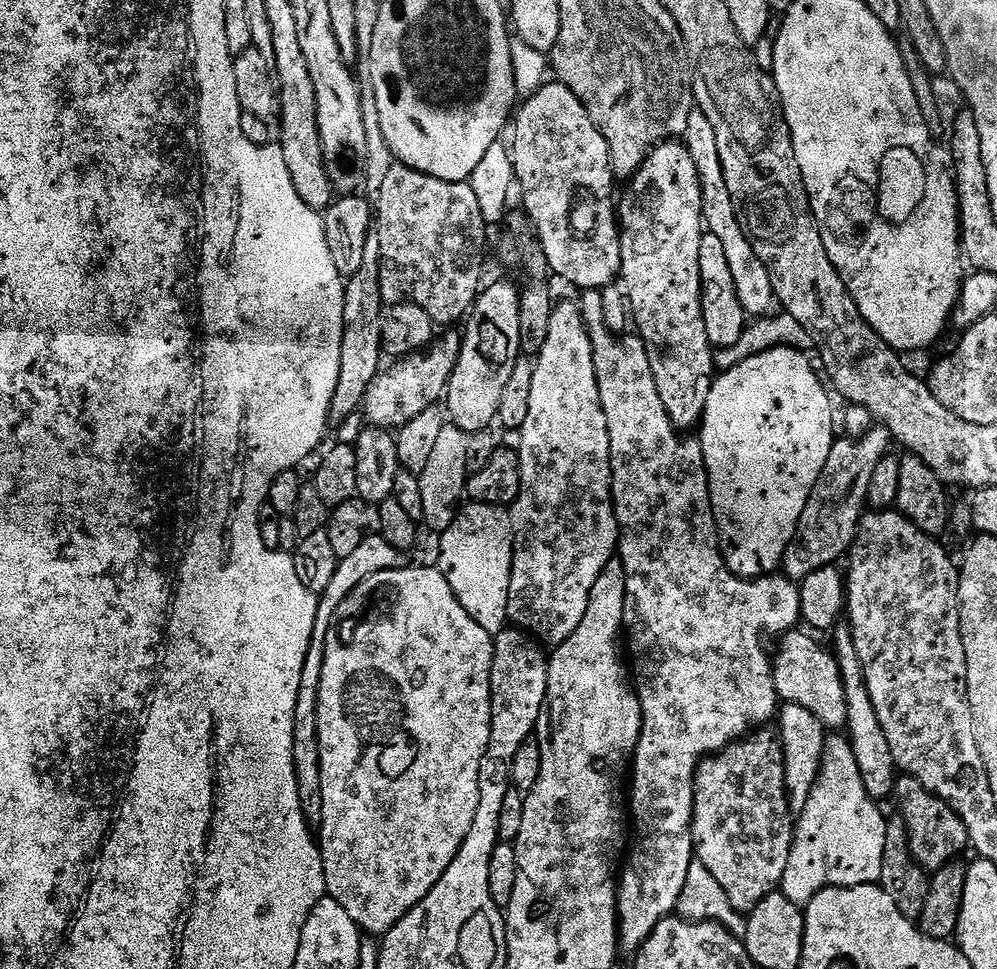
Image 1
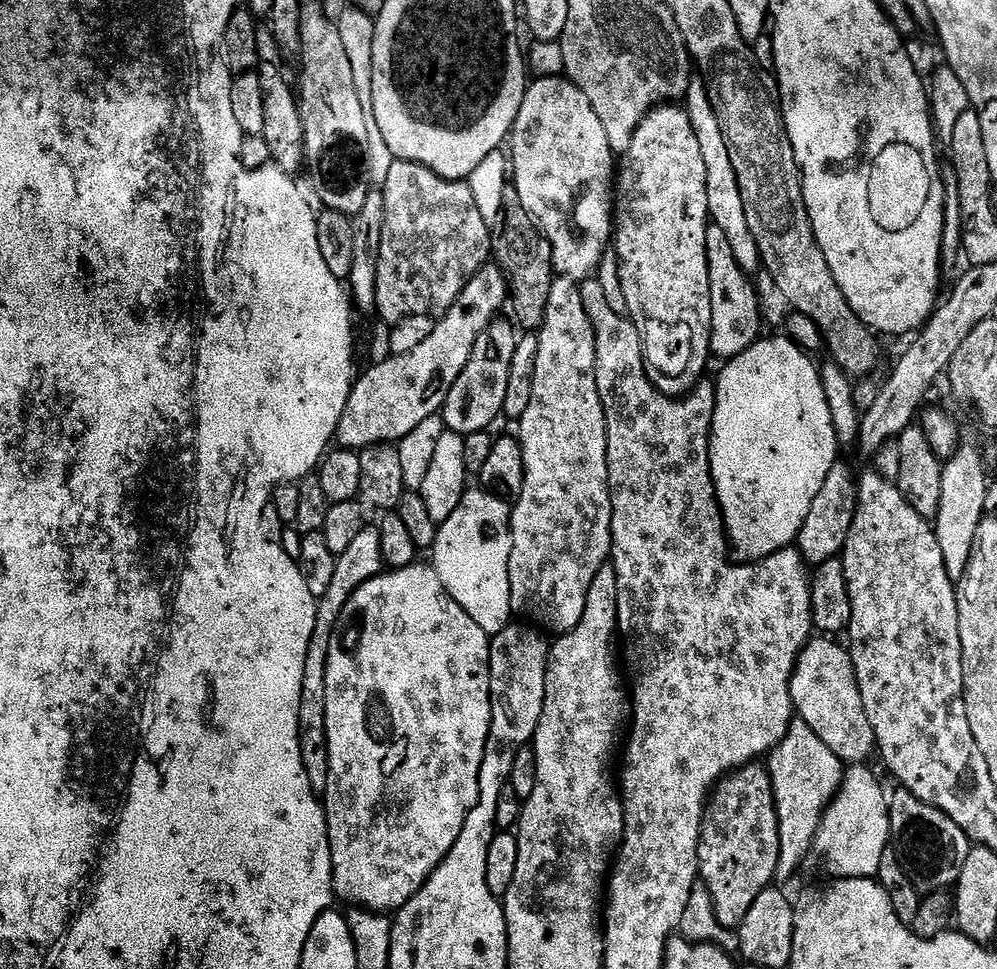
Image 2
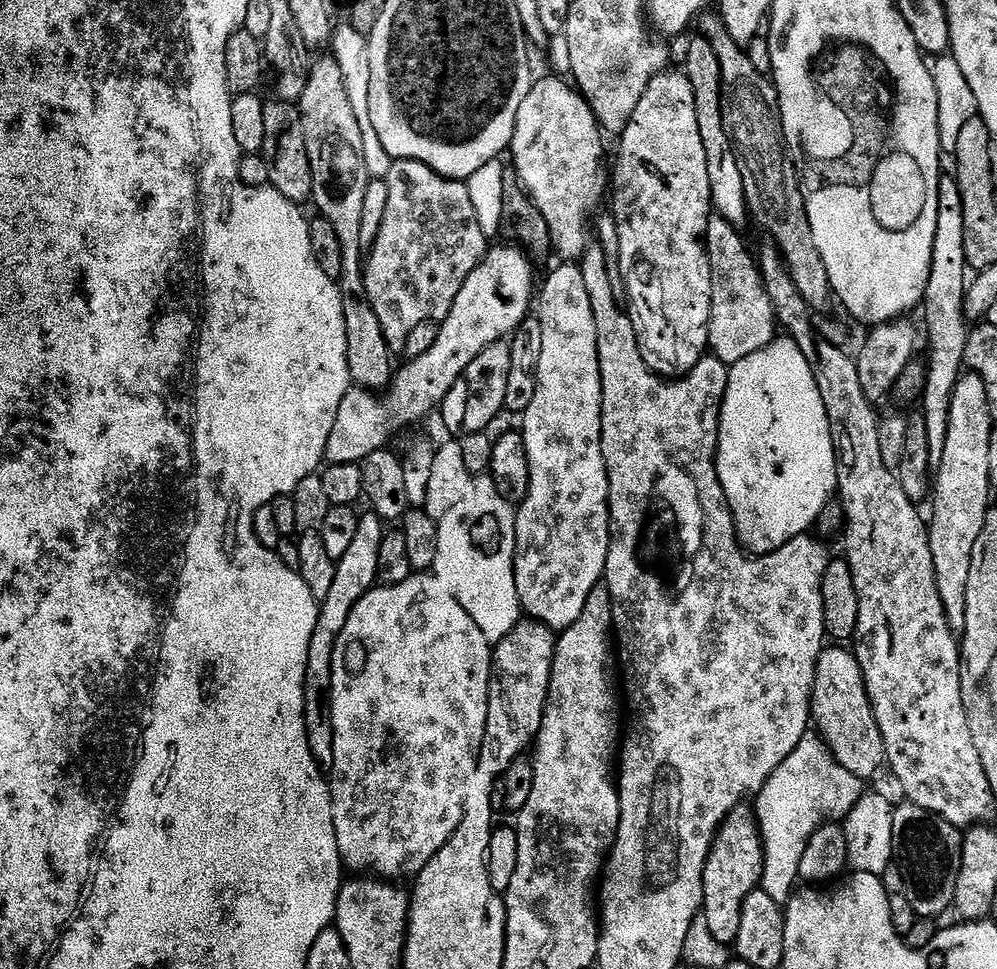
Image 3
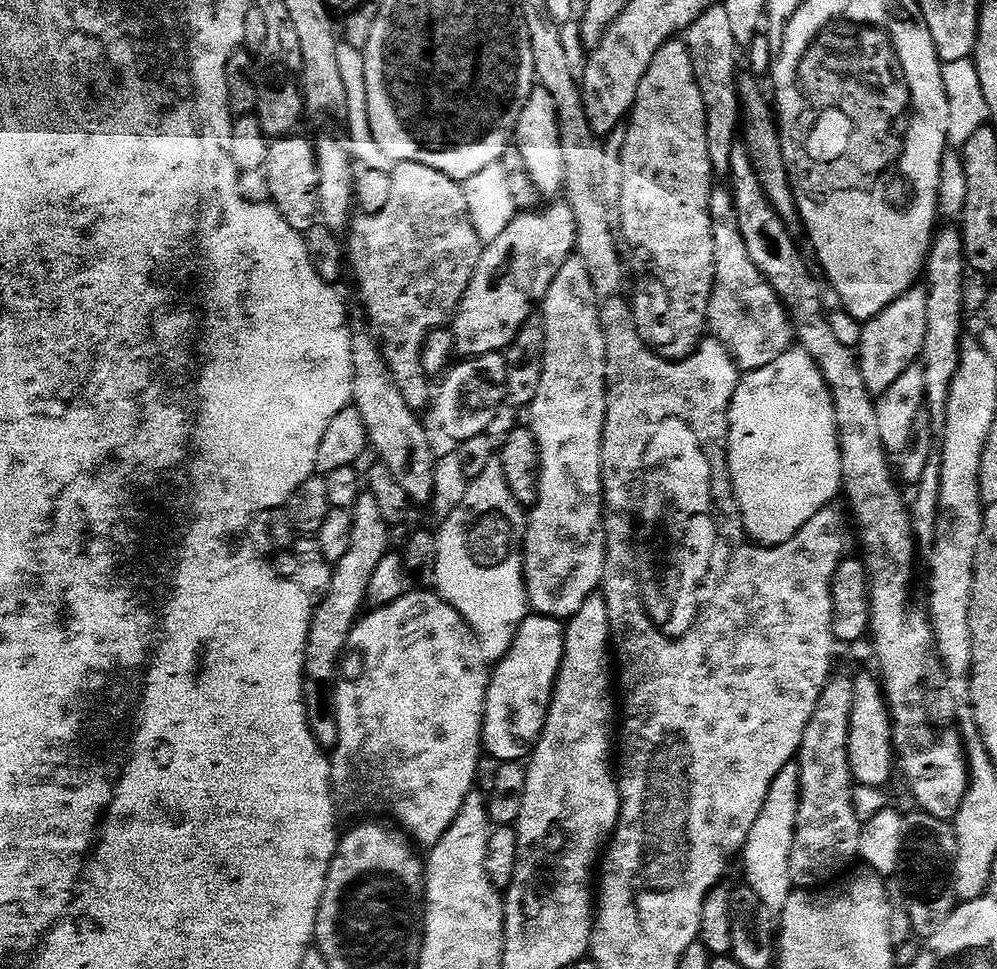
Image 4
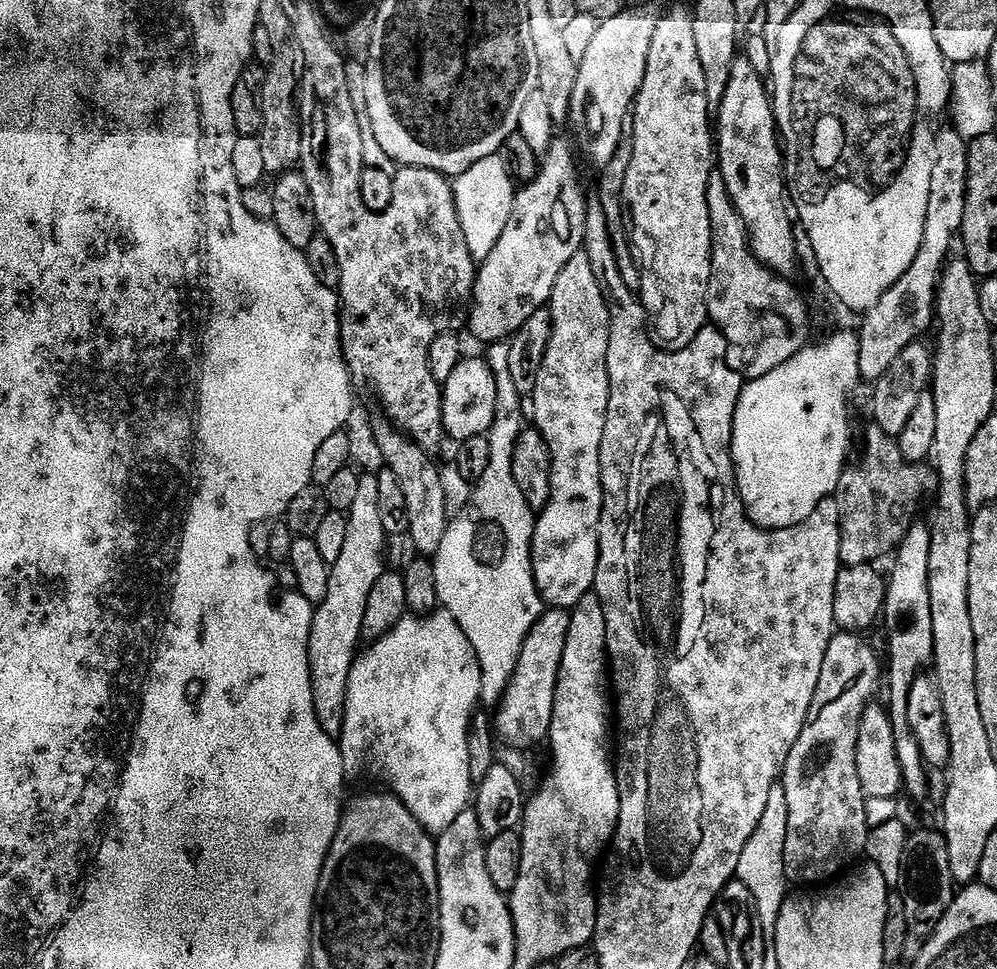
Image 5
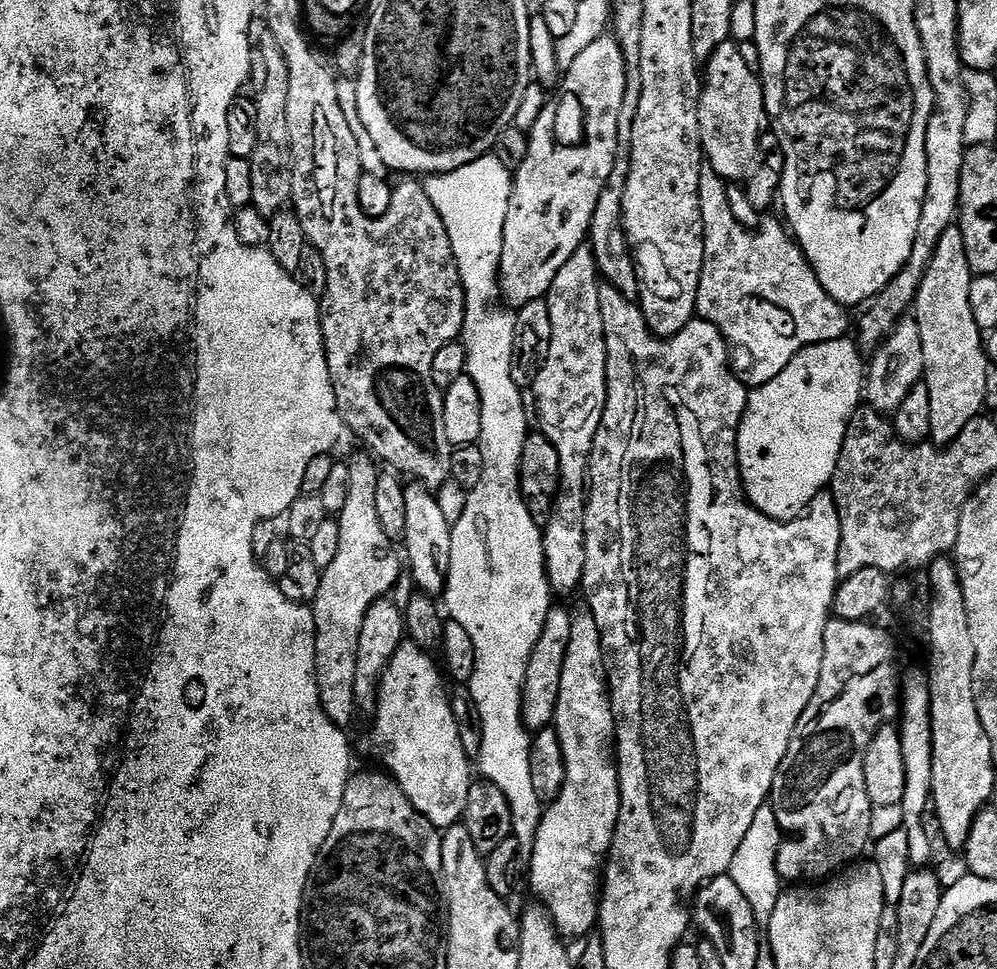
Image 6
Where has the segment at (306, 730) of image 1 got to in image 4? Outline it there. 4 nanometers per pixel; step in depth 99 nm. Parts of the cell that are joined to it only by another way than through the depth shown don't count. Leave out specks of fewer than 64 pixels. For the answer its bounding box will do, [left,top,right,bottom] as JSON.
[304,491,390,750]

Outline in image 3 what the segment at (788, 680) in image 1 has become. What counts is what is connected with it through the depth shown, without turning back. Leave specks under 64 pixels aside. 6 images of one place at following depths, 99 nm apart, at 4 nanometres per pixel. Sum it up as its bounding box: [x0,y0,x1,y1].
[811,646,886,782]

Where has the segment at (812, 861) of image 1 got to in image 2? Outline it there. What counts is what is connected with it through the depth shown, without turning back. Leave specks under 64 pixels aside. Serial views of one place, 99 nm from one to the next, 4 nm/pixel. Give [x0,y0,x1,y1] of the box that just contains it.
[814,766,892,880]

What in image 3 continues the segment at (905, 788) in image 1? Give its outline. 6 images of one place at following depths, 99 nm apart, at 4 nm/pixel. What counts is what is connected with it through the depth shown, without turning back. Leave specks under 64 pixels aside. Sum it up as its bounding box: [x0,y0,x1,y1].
[892,802,964,920]

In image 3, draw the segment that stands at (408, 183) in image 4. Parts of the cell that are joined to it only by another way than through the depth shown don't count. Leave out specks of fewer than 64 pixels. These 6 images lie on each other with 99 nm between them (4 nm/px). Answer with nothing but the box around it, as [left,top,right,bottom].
[364,160,490,354]

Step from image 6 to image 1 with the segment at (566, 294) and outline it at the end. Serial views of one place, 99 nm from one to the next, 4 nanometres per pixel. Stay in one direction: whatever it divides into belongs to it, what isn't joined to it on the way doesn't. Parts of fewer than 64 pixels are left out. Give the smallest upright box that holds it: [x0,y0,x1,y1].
[508,303,620,646]

